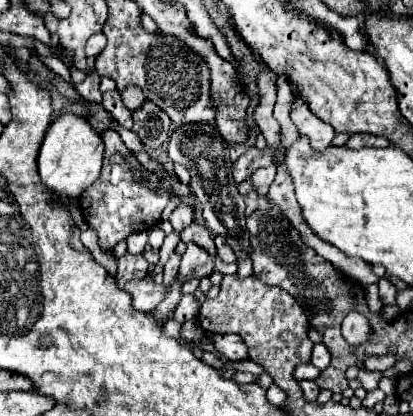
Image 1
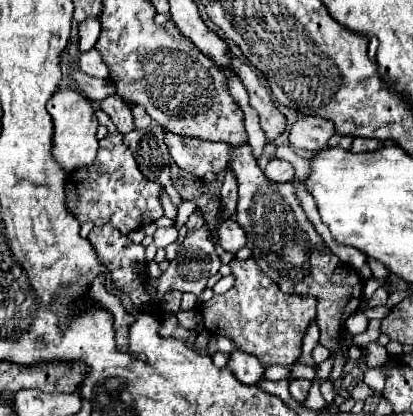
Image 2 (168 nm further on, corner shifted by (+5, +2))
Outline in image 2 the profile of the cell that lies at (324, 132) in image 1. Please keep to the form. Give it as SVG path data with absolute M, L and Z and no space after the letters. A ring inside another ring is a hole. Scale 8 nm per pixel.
M301 117L289 133L289 143L297 149L321 151L327 147L331 135L335 135L331 121L323 117Z

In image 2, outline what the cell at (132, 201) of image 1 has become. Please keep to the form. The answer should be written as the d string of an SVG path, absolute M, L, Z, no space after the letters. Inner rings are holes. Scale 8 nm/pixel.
M109 129L107 137L99 141L97 161L87 165L85 169L77 169L77 173L69 173L65 183L67 193L67 211L79 221L93 221L95 225L111 223L123 235L143 227L145 223L157 221L163 217L163 207L159 201L161 185L149 183L133 157L129 147L123 143L123 135L117 129Z

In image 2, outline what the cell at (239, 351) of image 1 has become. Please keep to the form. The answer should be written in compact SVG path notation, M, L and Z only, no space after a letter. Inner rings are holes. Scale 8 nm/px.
M243 351L231 353L229 369L245 385L257 385L265 373L265 367L261 365L261 361L249 353L243 353Z

